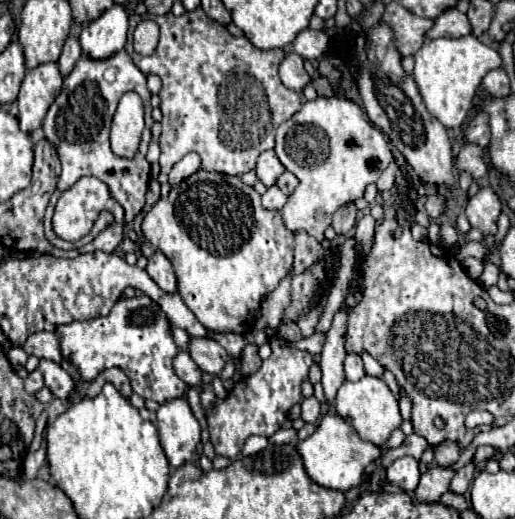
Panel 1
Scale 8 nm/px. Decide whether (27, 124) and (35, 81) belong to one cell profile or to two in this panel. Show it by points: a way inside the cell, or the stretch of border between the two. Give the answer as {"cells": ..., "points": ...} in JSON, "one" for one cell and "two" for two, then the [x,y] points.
{"cells":"one","points":[[33,115],[30,102],[35,89]]}

